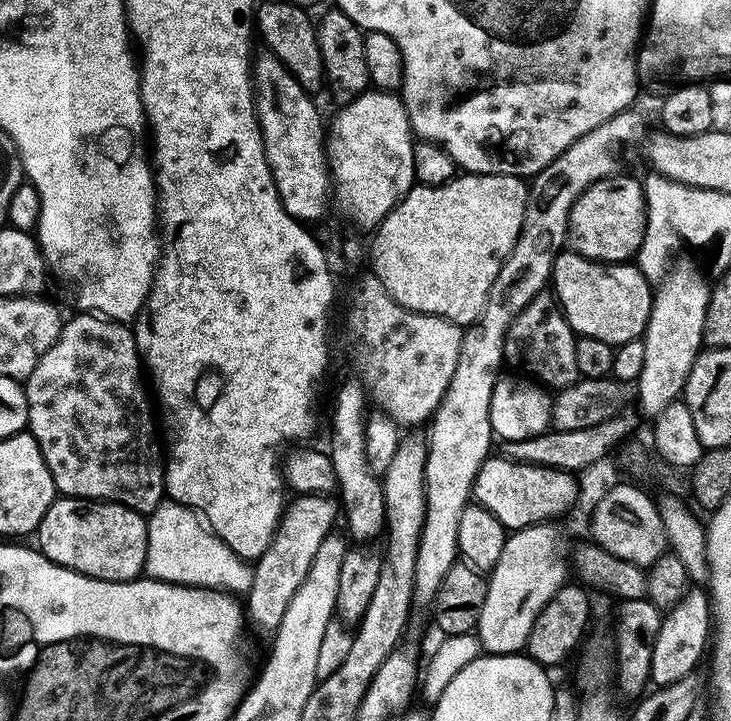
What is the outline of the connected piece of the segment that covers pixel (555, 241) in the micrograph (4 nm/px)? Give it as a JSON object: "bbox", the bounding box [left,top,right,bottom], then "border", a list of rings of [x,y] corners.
{"bbox":[414,106,649,609],"border":[[[633,106],[598,130],[586,134],[586,138],[570,146],[562,158],[550,162],[550,166],[531,181],[522,234],[510,258],[502,266],[502,274],[498,274],[494,290],[490,290],[482,318],[465,331],[458,374],[454,374],[454,382],[430,424],[432,441],[429,439],[426,444],[428,463],[424,470],[428,505],[426,526],[418,550],[414,603],[417,609],[431,609],[435,605],[446,574],[450,574],[460,560],[458,526],[462,526],[462,514],[470,507],[478,474],[493,455],[490,406],[494,386],[505,371],[511,328],[523,311],[549,287],[556,260],[570,240],[571,212],[575,204],[596,183],[621,175],[622,168],[612,152],[618,151],[627,140],[649,135],[648,120],[638,109]]]}

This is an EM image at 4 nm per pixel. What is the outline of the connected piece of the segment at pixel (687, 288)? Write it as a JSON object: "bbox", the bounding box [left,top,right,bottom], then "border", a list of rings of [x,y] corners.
{"bbox":[638,260,713,417],"border":[[[688,260],[681,264],[680,261],[673,263],[659,285],[652,302],[652,317],[642,337],[646,346],[646,370],[642,370],[638,381],[638,407],[645,417],[660,416],[666,406],[677,403],[683,397],[694,362],[705,347],[706,314],[712,289],[713,285],[708,284],[703,270]]]}

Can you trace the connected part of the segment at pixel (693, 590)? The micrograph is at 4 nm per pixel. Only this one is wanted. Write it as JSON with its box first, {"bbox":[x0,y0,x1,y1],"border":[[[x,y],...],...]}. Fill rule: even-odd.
{"bbox":[650,587,714,687],"border":[[[689,587],[683,599],[663,617],[661,630],[653,646],[651,662],[650,677],[655,687],[674,685],[698,670],[696,668],[703,654],[705,657],[707,653],[714,624],[711,608],[704,608],[704,601],[708,598],[709,595],[703,587]]]}

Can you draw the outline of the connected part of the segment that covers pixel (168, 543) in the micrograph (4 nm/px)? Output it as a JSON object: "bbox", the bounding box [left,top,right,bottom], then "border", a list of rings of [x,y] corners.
{"bbox":[145,502,254,589],"border":[[[175,502],[161,503],[148,520],[148,553],[145,573],[163,584],[180,584],[183,588],[251,589],[254,568],[230,550],[207,523],[191,508]]]}

